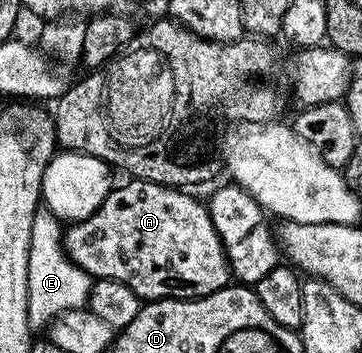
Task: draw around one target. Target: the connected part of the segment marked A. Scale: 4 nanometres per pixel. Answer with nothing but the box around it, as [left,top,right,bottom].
[64,179,232,301]

